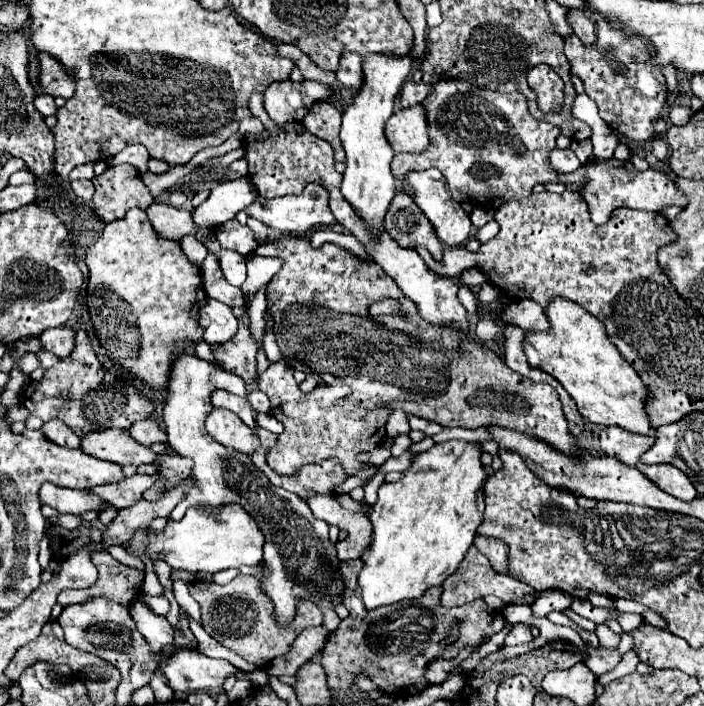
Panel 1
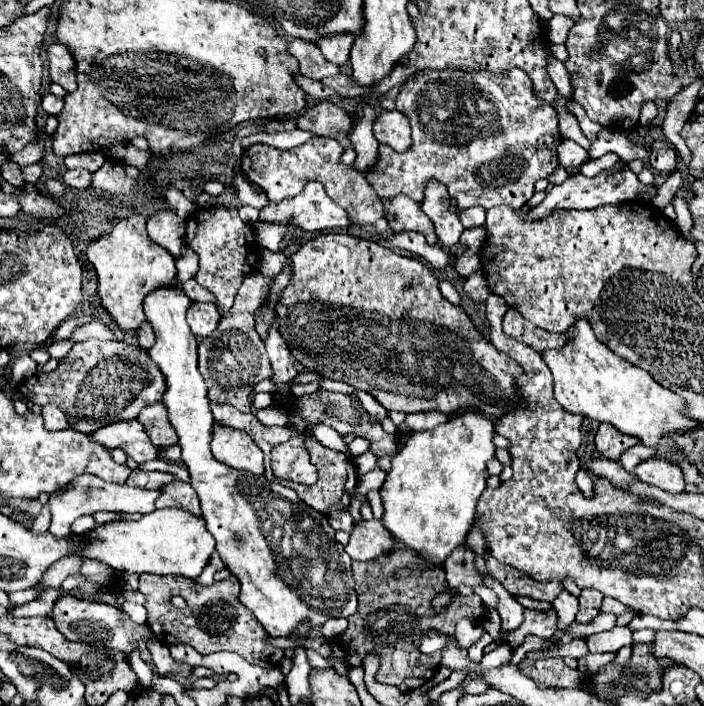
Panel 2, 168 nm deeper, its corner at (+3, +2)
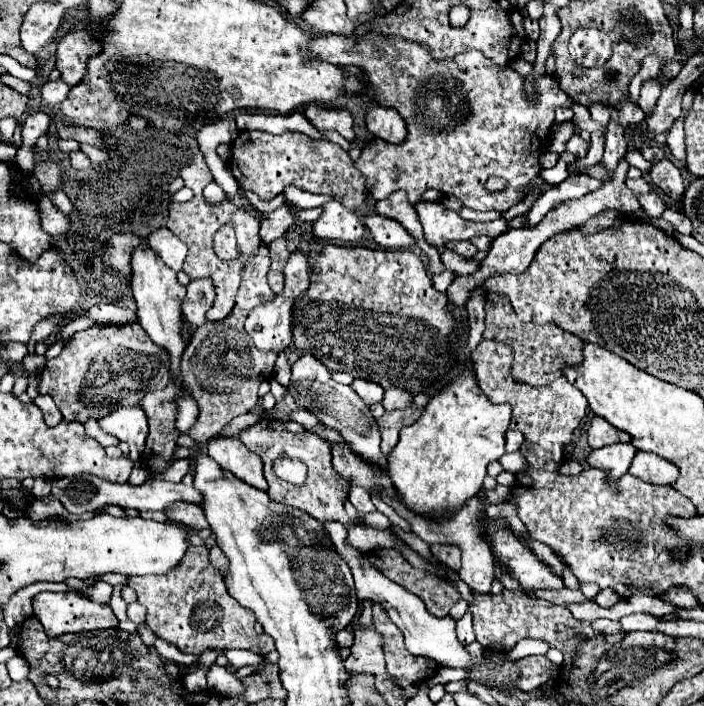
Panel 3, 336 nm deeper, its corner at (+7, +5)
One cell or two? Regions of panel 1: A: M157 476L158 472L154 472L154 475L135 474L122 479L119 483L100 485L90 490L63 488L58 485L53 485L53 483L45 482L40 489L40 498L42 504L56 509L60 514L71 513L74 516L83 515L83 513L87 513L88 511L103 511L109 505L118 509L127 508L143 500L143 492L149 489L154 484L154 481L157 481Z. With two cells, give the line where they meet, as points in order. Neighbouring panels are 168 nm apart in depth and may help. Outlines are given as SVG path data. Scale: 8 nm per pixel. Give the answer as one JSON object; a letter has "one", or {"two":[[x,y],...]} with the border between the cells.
{"A":{"two":[[89,490],[92,490],[109,504]]}}

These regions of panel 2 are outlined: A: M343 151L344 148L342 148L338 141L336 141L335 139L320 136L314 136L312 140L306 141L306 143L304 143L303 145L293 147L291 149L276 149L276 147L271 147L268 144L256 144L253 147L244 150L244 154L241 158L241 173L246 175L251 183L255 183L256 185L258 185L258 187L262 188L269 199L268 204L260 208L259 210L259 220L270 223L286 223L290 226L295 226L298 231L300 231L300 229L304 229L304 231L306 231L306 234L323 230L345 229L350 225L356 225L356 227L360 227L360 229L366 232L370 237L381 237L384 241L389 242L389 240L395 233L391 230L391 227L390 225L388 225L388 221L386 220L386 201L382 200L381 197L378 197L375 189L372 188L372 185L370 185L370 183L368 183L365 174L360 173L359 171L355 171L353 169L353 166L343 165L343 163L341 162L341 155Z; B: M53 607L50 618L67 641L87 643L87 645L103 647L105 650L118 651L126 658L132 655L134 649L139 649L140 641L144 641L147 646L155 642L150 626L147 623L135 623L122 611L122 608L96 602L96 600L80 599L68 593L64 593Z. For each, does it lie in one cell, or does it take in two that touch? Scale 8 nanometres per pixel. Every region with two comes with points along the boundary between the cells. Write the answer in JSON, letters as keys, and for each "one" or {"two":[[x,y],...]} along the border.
{"A":{"two":[[269,201],[294,196],[310,179],[317,180],[327,196],[347,214],[351,224]]},"B":"one"}

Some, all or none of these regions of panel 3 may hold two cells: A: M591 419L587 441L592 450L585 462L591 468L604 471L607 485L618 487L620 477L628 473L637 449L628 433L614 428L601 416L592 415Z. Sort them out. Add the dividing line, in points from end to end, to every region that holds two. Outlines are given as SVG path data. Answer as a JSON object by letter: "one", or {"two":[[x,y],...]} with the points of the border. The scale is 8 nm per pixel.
{"A":{"two":[[630,443],[616,442],[592,449]]}}

